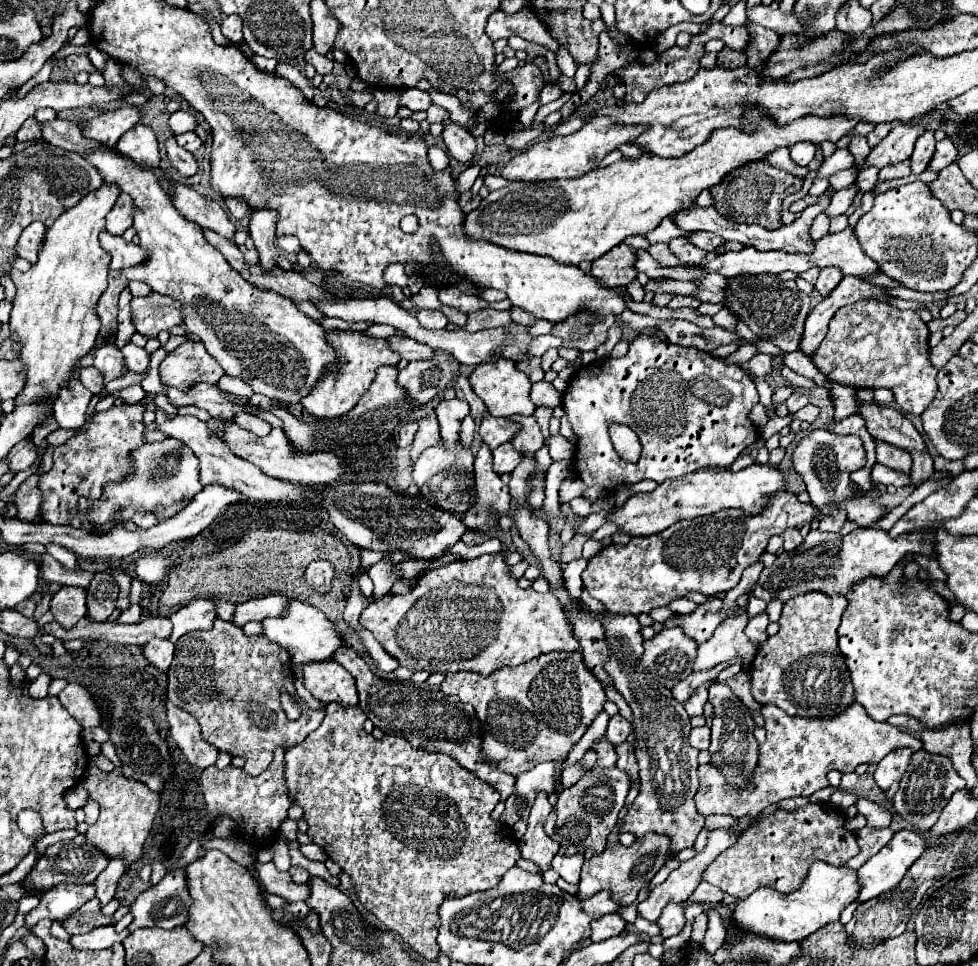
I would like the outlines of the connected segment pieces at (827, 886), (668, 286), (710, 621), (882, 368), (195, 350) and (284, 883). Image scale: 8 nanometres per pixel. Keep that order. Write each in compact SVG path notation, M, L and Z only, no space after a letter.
M814 862L800 886L792 894L780 894L770 888L758 888L750 898L740 900L734 910L734 920L740 930L752 930L782 942L800 942L808 934L816 932L828 922L840 920L840 912L856 900L860 884L856 882L856 870L846 866L832 866Z
M650 279L650 282L644 287L645 291L653 293L674 293L675 295L693 295L696 293L696 283L693 281L680 281L672 279L663 279L657 281Z
M708 600L706 604L700 604L696 612L688 614L688 616L680 614L680 616L668 620L664 626L666 628L680 626L692 640L702 644L714 634L714 630L718 628L718 620L728 618L736 610L746 610L746 606L742 606L742 608L736 606L736 608L730 608L730 610L722 610L722 600Z
M858 300L854 304L842 306L828 324L828 334L824 336L820 348L816 350L816 368L830 376L834 382L852 388L890 388L898 406L906 414L920 416L936 394L936 374L938 370L930 364L928 352L928 328L914 310L898 310L886 302L878 300Z
M186 340L160 362L162 384L178 390L190 390L190 386L198 382L218 384L222 376L224 370L200 342Z
M256 862L254 864L258 874L260 874L260 880L266 888L266 892L270 894L276 894L288 902L298 902L298 900L308 900L308 894L310 894L310 886L308 884L296 884L292 882L290 874L288 872L280 872L274 868L274 864L260 864Z

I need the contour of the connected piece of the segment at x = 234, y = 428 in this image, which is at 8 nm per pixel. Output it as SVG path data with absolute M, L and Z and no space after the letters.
M208 420L208 428L210 432L216 436L216 430L218 428L224 428L226 430L226 440L224 444L242 460L248 460L252 464L256 464L264 474L268 476L274 476L274 478L282 478L282 480L288 480L288 482L300 482L300 484L330 484L330 482L338 482L344 478L344 462L332 454L332 452L316 452L316 454L300 454L296 452L284 430L280 428L274 428L268 436L264 438L258 438L254 436L252 432L248 430L242 430L234 420L232 422L224 422L224 420Z

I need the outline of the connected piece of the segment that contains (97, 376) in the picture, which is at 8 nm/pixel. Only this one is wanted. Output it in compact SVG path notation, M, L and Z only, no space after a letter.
M86 368L78 374L78 380L92 392L98 394L104 390L104 382L102 382L102 374L96 368Z

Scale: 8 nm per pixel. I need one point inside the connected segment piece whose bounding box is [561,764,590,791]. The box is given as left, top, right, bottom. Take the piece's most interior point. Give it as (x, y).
(570, 776)

